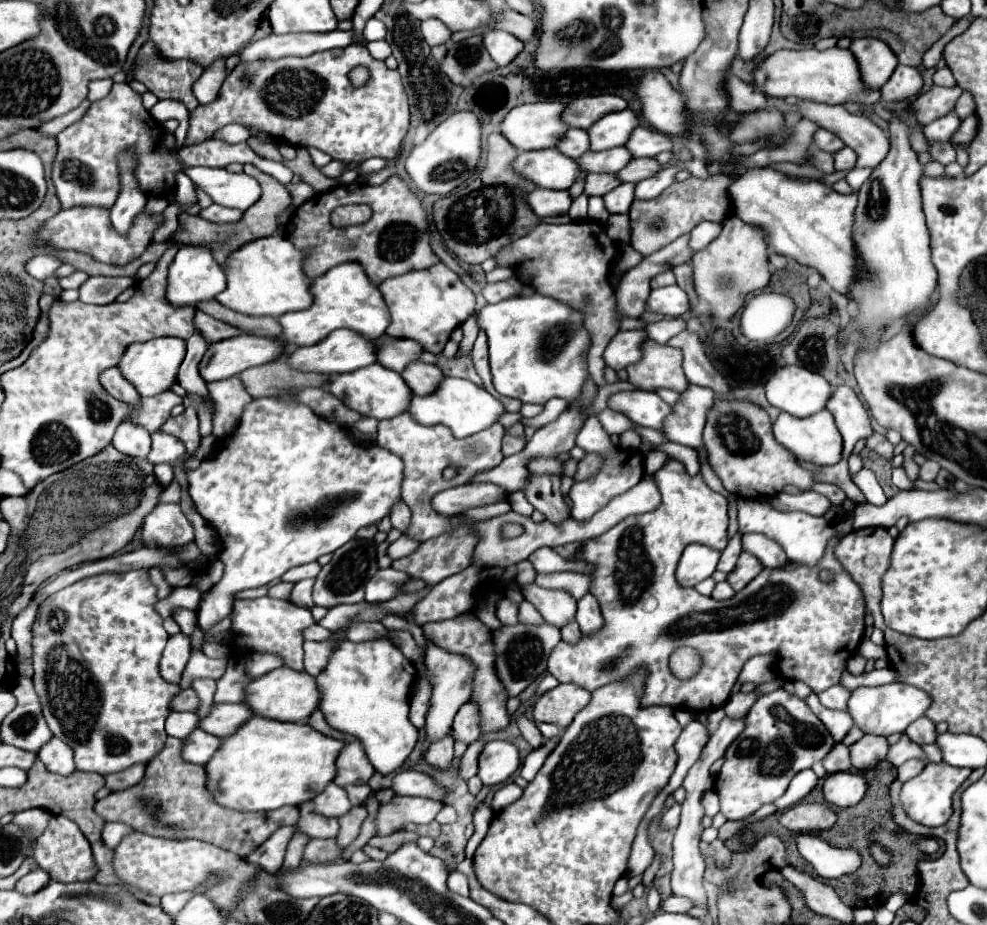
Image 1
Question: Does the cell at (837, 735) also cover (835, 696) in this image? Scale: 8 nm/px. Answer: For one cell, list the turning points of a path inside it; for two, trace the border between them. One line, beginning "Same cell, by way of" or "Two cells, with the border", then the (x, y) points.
Two cells, with the border (817, 694), (820, 703), (822, 703), (822, 705), (824, 705), (825, 708), (833, 710), (847, 710)

